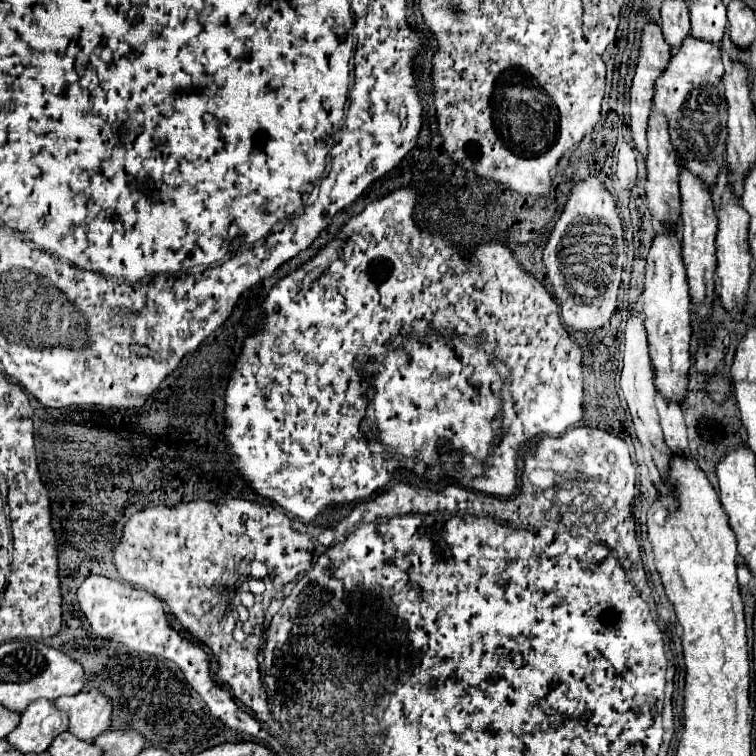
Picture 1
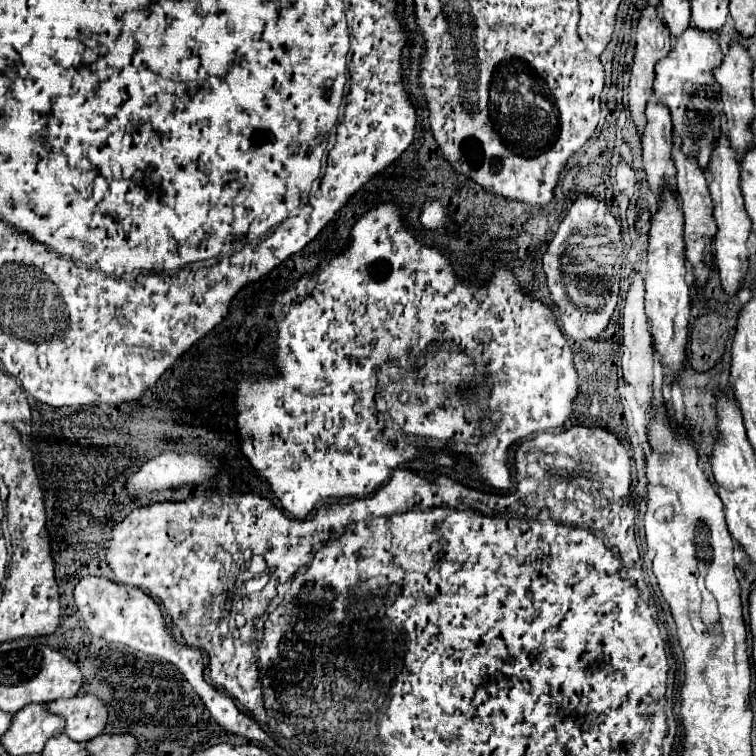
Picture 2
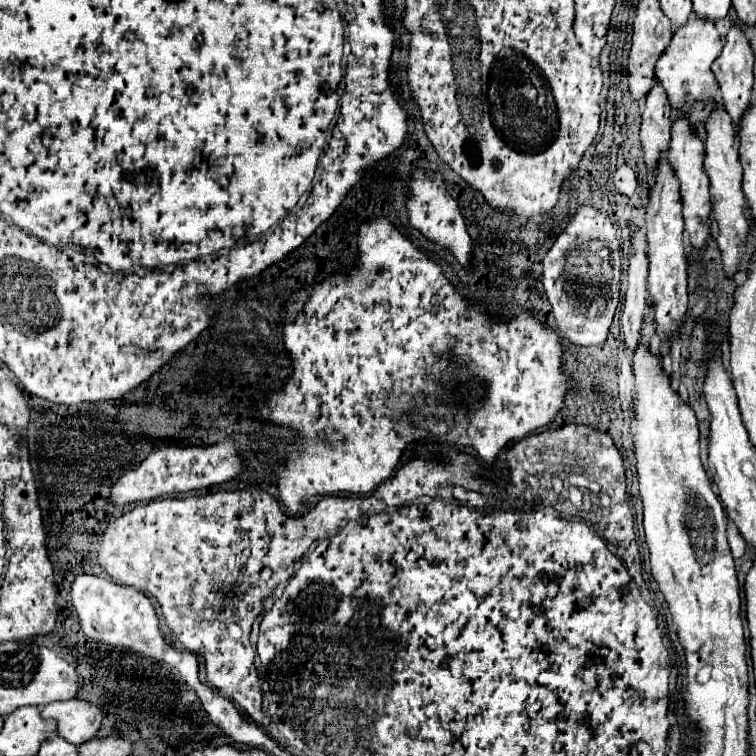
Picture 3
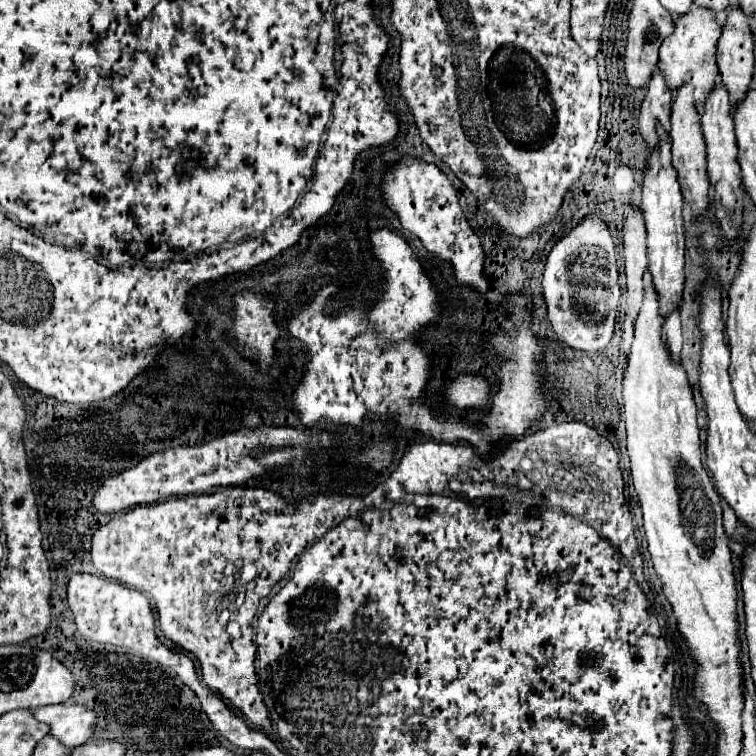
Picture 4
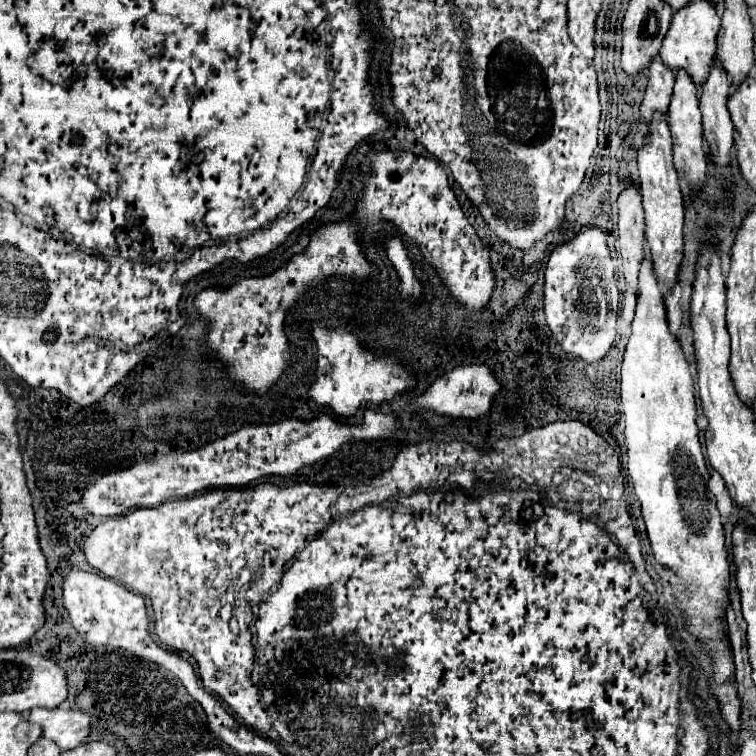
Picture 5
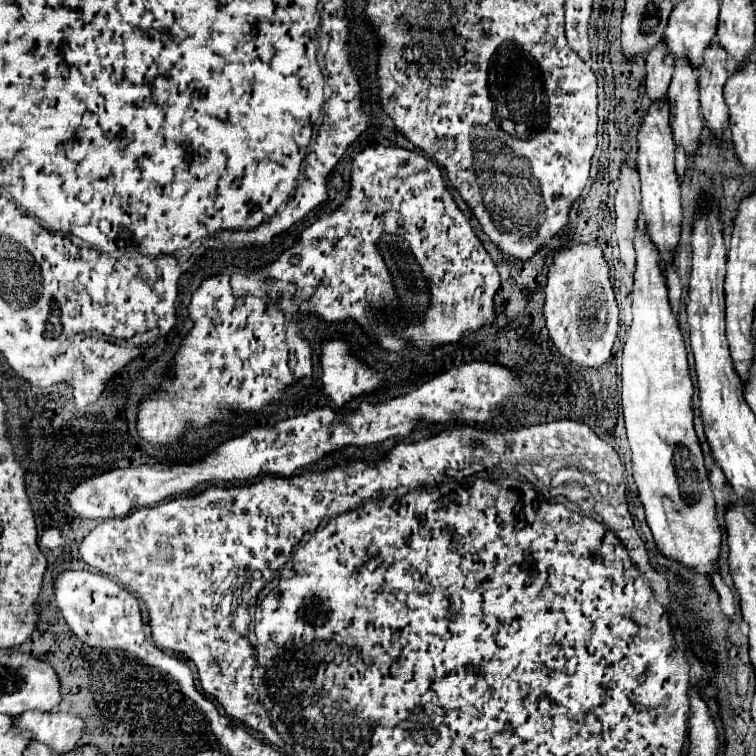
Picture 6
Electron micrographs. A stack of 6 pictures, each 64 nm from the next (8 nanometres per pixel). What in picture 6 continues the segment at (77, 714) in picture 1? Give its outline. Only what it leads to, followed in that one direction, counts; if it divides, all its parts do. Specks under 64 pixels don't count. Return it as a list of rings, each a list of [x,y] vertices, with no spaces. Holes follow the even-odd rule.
[[[24,712],[16,718],[22,730],[30,730],[36,740],[48,744],[56,754],[76,748],[82,738],[82,718],[70,712]]]

